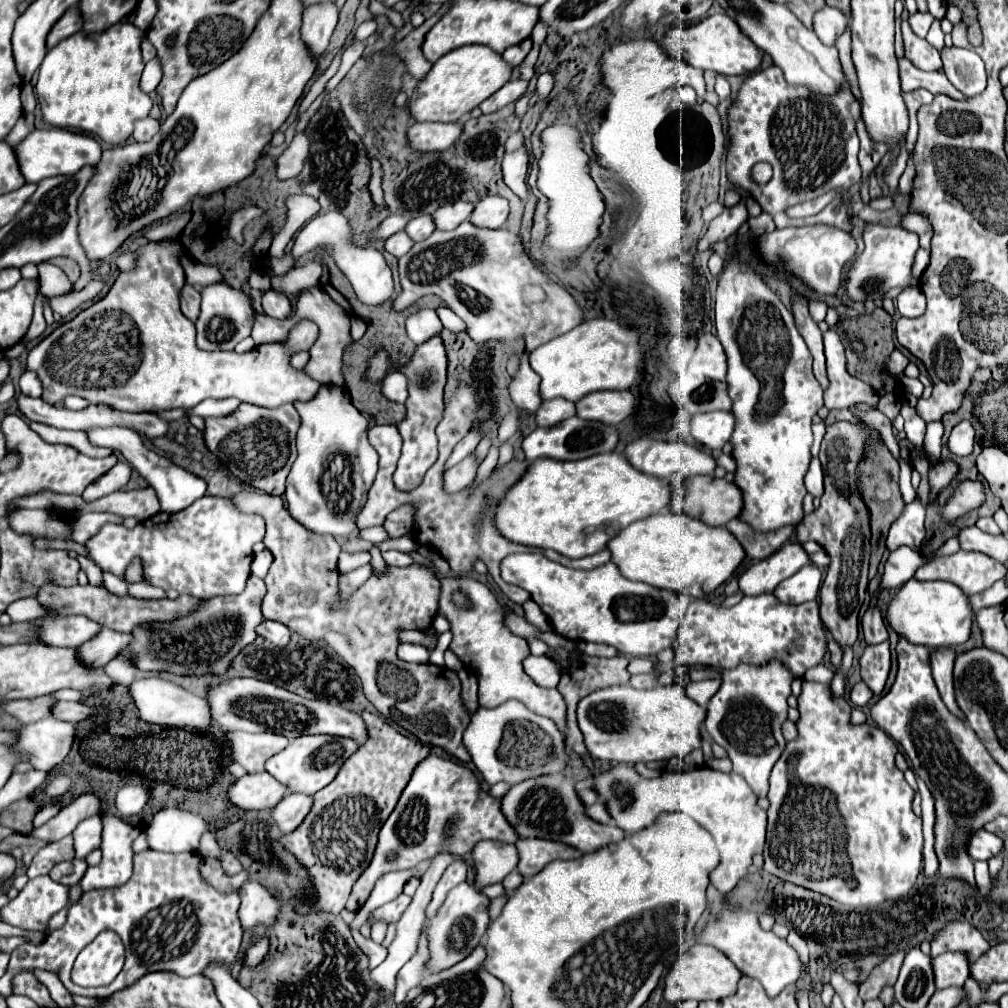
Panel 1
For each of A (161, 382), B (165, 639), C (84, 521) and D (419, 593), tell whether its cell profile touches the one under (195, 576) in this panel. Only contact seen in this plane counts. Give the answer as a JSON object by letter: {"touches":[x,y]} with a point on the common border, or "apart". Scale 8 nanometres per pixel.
{"A":"apart","B":{"touches":[228,594]},"C":{"touches":[100,529]},"D":{"touches":[250,513]}}

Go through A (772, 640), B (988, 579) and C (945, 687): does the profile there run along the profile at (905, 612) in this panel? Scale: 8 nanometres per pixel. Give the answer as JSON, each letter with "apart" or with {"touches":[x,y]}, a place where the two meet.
{"A":"apart","B":{"touches":[945,581]},"C":{"touches":[943,648]}}

